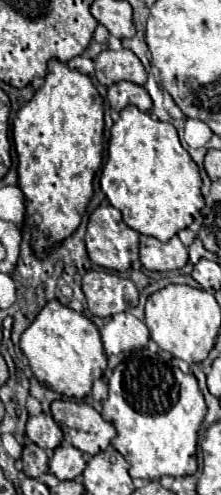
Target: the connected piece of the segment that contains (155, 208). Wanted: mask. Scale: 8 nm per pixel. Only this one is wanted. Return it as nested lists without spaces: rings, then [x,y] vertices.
[[[127,105],[111,127],[101,189],[131,229],[159,241],[169,241],[181,229],[187,229],[205,205],[199,167],[181,147],[175,127],[153,119],[135,105]]]

